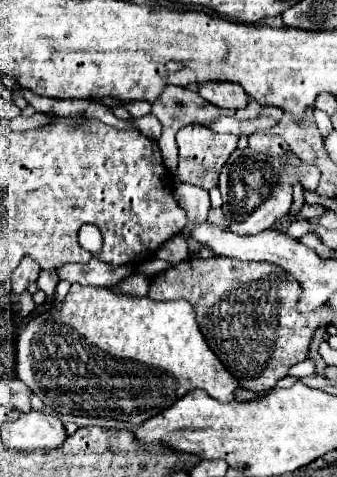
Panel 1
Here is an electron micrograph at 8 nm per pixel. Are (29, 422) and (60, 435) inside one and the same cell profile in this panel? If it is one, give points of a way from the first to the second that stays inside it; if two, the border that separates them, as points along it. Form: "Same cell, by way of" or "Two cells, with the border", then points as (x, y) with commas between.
Same cell, by way of (45, 429)

